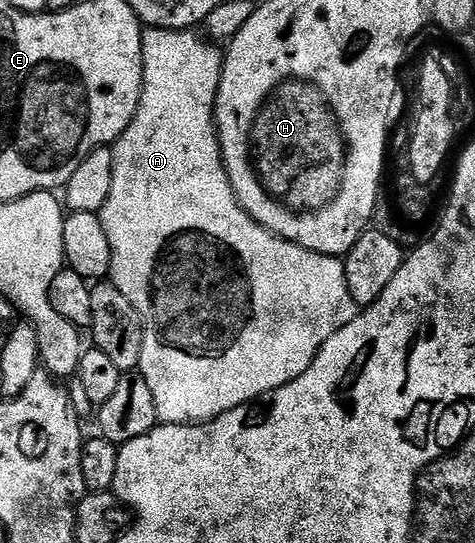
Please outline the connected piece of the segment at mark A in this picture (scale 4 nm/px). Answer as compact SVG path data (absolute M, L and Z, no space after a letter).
M146 28L141 35L143 43L143 87L139 107L123 135L114 141L113 178L111 179L111 195L107 195L107 203L99 214L103 223L103 231L107 231L109 244L108 276L127 299L135 307L145 326L143 339L143 355L139 371L143 379L147 379L147 387L151 387L151 395L155 395L155 411L158 422L166 425L195 425L203 421L214 421L219 415L231 411L249 401L257 401L263 395L299 379L307 367L315 359L315 355L331 339L331 335L339 332L344 325L357 318L359 306L351 299L347 291L347 275L345 263L340 256L328 257L325 253L316 253L290 241L284 241L259 224L237 202L235 191L229 182L225 164L221 158L221 144L217 139L217 123L213 119L213 108L217 102L217 92L221 82L221 66L223 53L212 40L206 39L200 32L188 29L151 29Z

